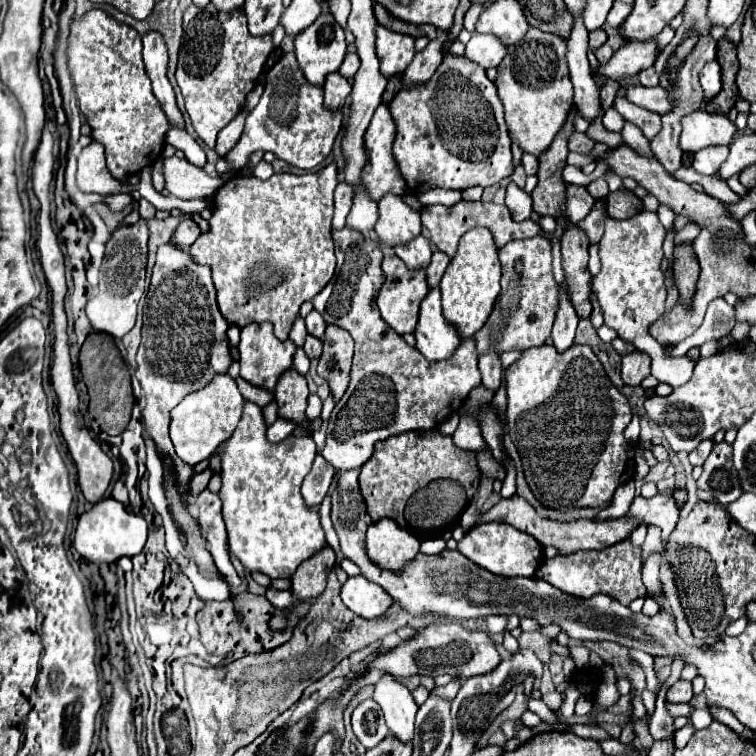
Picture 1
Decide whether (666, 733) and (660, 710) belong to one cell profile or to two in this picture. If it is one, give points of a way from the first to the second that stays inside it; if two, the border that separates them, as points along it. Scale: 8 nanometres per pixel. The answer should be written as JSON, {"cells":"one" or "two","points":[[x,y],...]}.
{"cells":"one","points":[[654,725]]}

